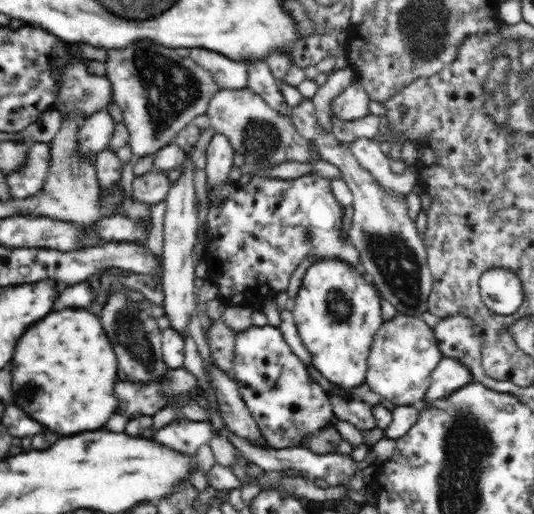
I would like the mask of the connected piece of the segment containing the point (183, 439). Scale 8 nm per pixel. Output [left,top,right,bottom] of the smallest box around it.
[150,419,214,455]

